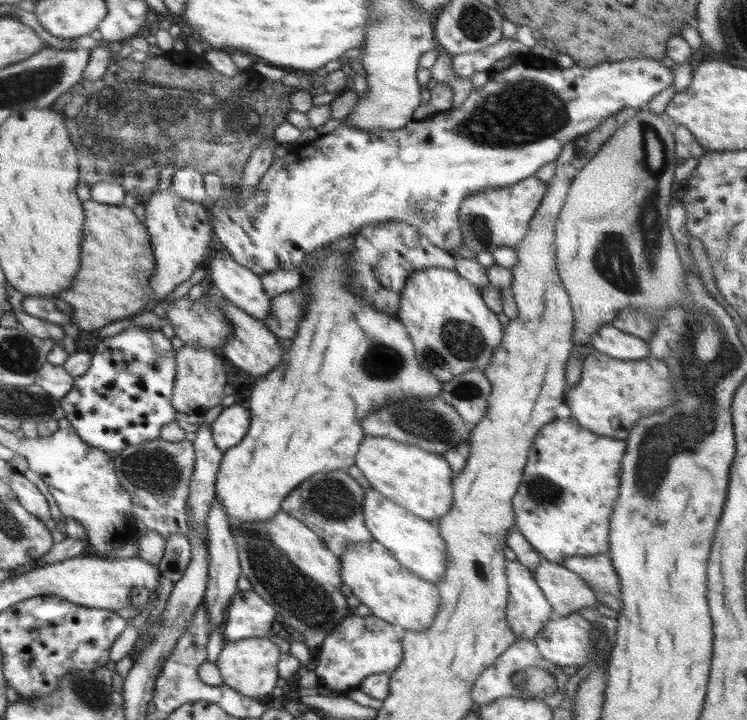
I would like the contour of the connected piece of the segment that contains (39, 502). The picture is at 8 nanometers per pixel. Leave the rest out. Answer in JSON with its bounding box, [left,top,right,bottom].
[9,472,51,521]

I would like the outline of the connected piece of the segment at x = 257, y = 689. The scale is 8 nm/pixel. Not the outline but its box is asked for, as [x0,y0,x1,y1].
[216,637,280,698]

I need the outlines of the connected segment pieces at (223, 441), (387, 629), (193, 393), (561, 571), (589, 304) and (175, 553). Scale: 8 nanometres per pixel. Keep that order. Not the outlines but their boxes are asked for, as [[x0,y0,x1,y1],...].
[[210,403,250,452],[313,614,404,695],[172,344,226,418],[535,559,597,618],[554,106,690,360],[158,534,191,583]]

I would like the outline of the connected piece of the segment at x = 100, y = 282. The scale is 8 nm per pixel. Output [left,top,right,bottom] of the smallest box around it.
[56,199,156,332]

